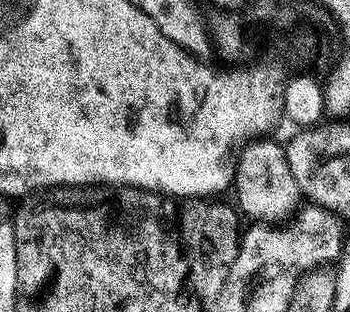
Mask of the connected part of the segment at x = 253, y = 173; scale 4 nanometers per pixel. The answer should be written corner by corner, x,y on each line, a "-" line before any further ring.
257,140
247,146
243,158
249,162
238,161
235,177
236,205
244,217
246,214
247,217
254,218
254,223
281,224
286,221
284,218
292,219
298,213
297,201
302,201
303,195
297,187
295,176
291,176
291,168
287,168
284,145
276,146
267,141
269,140

